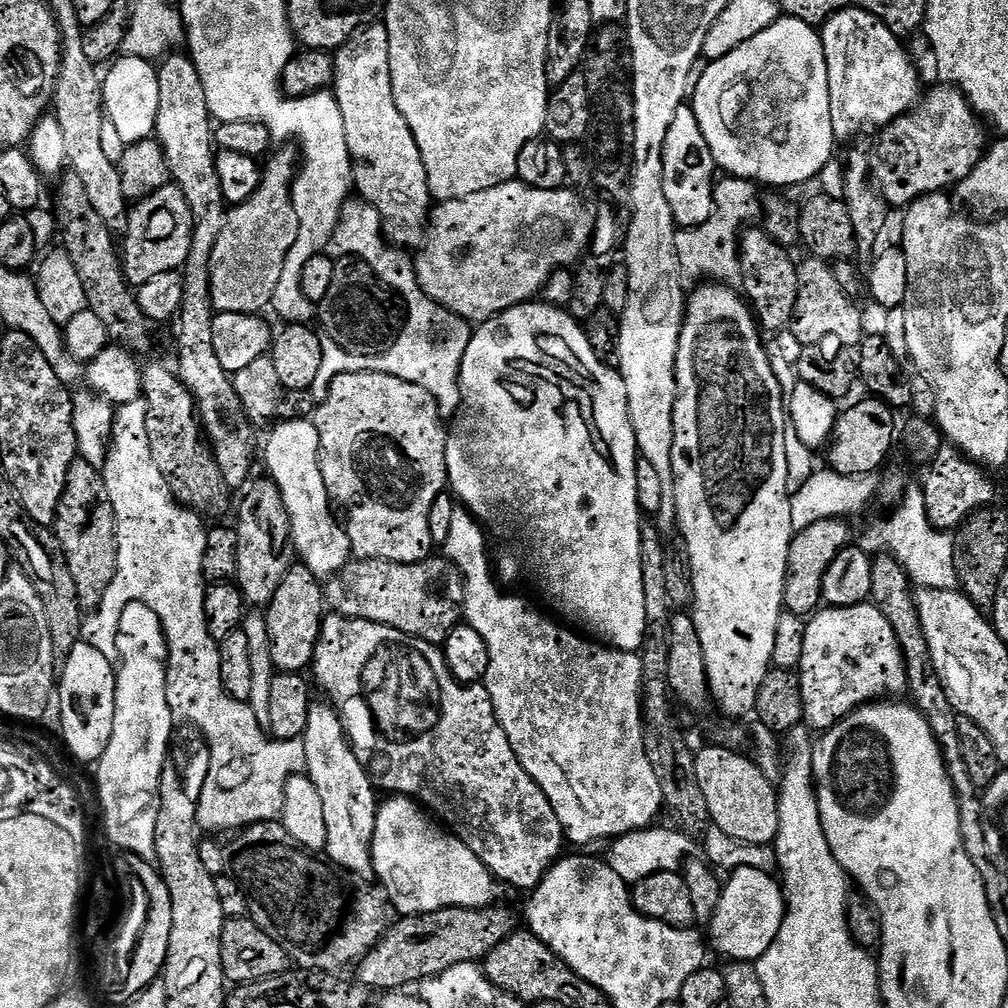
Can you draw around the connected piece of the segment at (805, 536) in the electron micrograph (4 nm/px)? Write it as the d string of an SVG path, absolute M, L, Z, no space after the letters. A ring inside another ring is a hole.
M844 518L820 520L793 535L788 547L784 579L784 606L787 611L808 618L821 607L824 599L822 578L826 578L826 570L830 570L830 562L834 562L840 551L853 543L852 532L848 529L847 523L849 521Z

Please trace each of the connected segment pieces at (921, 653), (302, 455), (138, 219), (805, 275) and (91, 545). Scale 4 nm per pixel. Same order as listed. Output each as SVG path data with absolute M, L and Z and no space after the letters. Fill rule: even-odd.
M880 554L873 559L870 600L878 610L882 610L882 618L886 618L886 622L890 622L890 630L894 630L894 634L898 638L904 655L904 669L908 675L908 692L910 696L913 696L911 699L914 701L915 707L919 708L920 713L932 725L932 731L936 733L936 739L940 741L952 784L956 787L957 796L960 797L960 829L966 846L966 854L970 854L974 866L980 871L980 876L988 891L988 901L991 902L993 909L1000 910L1004 904L1006 882L1001 879L1000 871L988 858L986 834L984 833L984 806L978 795L977 786L970 778L970 774L966 770L966 762L962 758L962 746L958 738L958 713L954 710L954 706L950 706L950 698L946 694L942 678L938 678L938 670L934 668L934 658L930 656L930 646L926 642L926 634L918 616L916 592L912 579L908 576L907 570L891 554Z
M311 419L280 422L268 434L268 441L262 444L262 464L264 460L268 467L267 475L278 486L282 502L286 502L292 527L291 547L295 555L296 552L300 555L297 556L299 563L306 565L315 576L334 576L350 563L353 554L347 531L341 521L339 524L332 517L333 505L326 490L326 482L322 482L315 423Z
M168 183L145 200L131 205L126 216L128 233L122 236L122 263L128 283L139 286L150 282L154 274L166 274L183 269L192 245L192 215L186 194L177 184Z
M808 258L805 264L799 265L798 274L798 306L794 306L794 318L790 325L790 333L797 340L797 345L822 342L822 338L842 338L849 346L859 345L866 335L864 320L860 317L857 301L852 300L838 286L838 278L834 278L832 264L827 260Z
M78 458L70 466L66 474L66 490L62 490L62 498L58 502L54 531L65 551L70 574L76 583L80 607L84 612L93 612L101 604L102 594L117 573L117 550L114 506L110 506L110 494L106 494L104 473L101 469L90 466L90 462Z

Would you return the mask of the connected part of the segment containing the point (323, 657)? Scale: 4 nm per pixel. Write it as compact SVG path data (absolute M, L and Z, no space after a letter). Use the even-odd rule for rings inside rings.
M328 614L325 615L324 625L316 643L316 653L312 659L310 672L311 675L316 675L321 690L329 696L325 697L340 715L340 721L344 723L344 732L348 735L348 743L355 750L358 762L367 770L373 785L380 790L385 788L385 793L399 794L419 801L429 813L439 817L463 844L470 846L470 850L474 850L474 854L478 854L478 858L492 871L492 875L497 881L503 882L505 880L506 883L513 884L516 888L535 889L536 885L548 873L549 868L561 859L562 853L565 851L565 849L563 850L564 844L566 845L564 827L560 824L558 814L554 814L554 806L550 806L544 791L536 785L534 778L530 778L530 774L526 774L526 770L518 762L518 758L506 738L506 730L502 730L502 726L494 714L490 694L480 684L458 683L448 668L443 651L433 641L424 640L421 636L411 636L402 630L394 630L390 626L382 626L378 622L366 622L349 616Z

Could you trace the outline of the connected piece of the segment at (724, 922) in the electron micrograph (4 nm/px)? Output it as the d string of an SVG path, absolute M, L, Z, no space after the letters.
M737 868L731 876L732 884L723 885L722 899L718 902L711 925L716 952L720 956L732 956L728 958L758 958L766 954L772 940L778 938L786 911L786 896L781 881L758 868Z

